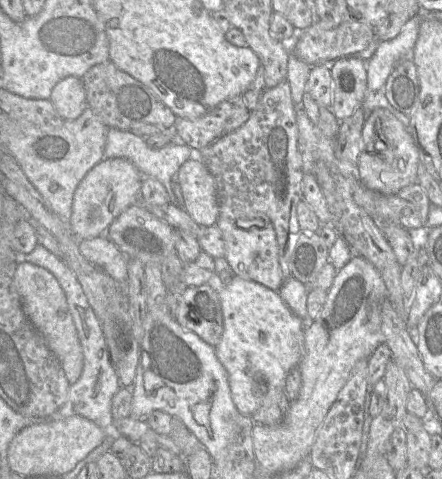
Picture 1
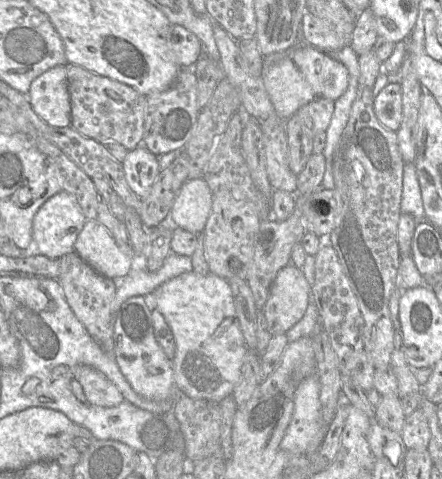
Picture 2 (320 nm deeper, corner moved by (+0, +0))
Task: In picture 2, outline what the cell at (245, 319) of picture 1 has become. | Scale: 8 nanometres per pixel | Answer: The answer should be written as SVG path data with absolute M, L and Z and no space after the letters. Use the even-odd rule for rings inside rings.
M192 271L168 280L154 293L156 308L163 315L176 342L172 364L178 394L218 403L231 395L240 381L248 348L228 281L211 272L200 275Z

